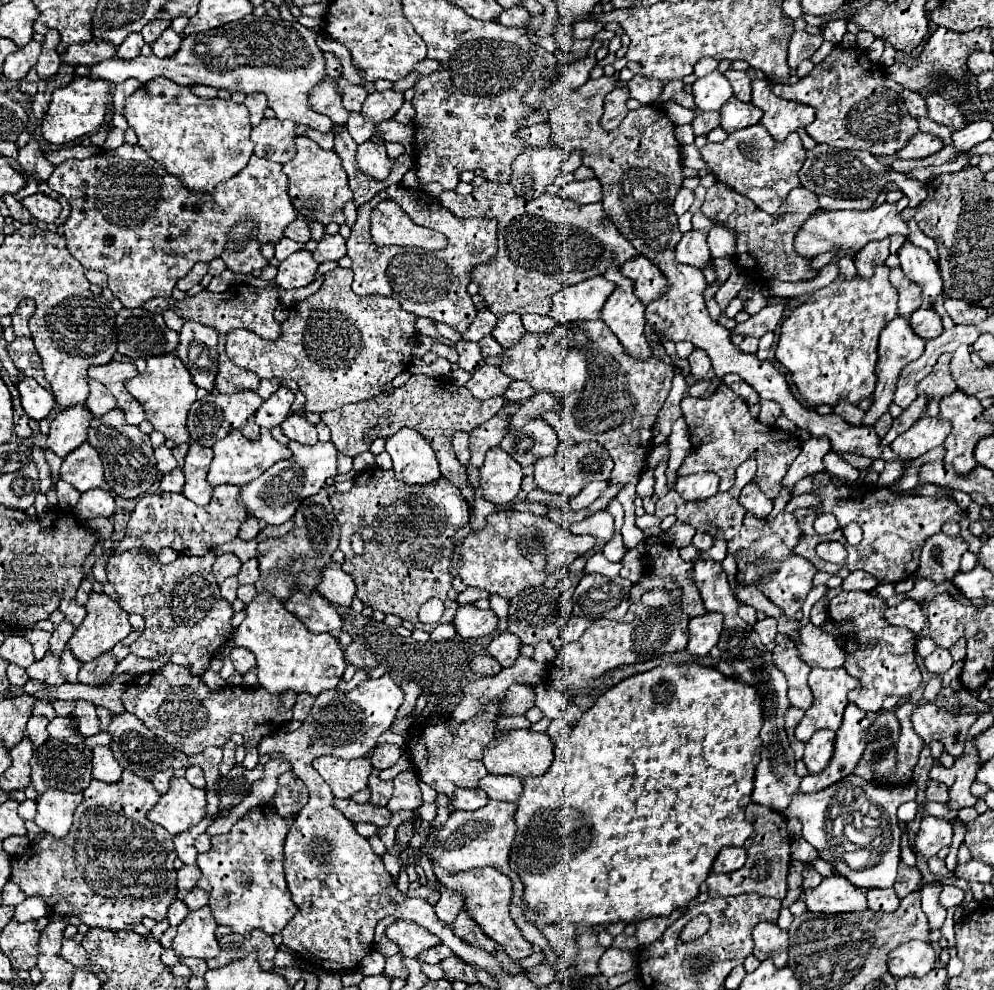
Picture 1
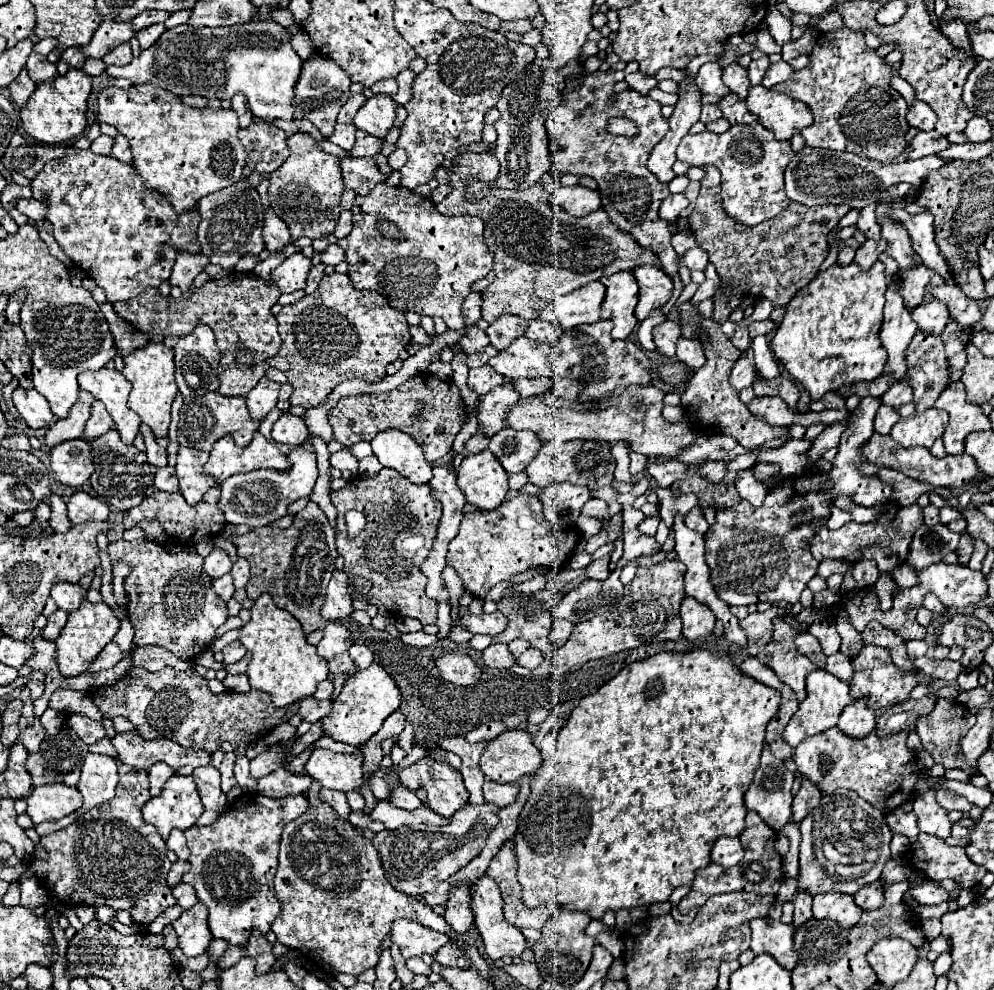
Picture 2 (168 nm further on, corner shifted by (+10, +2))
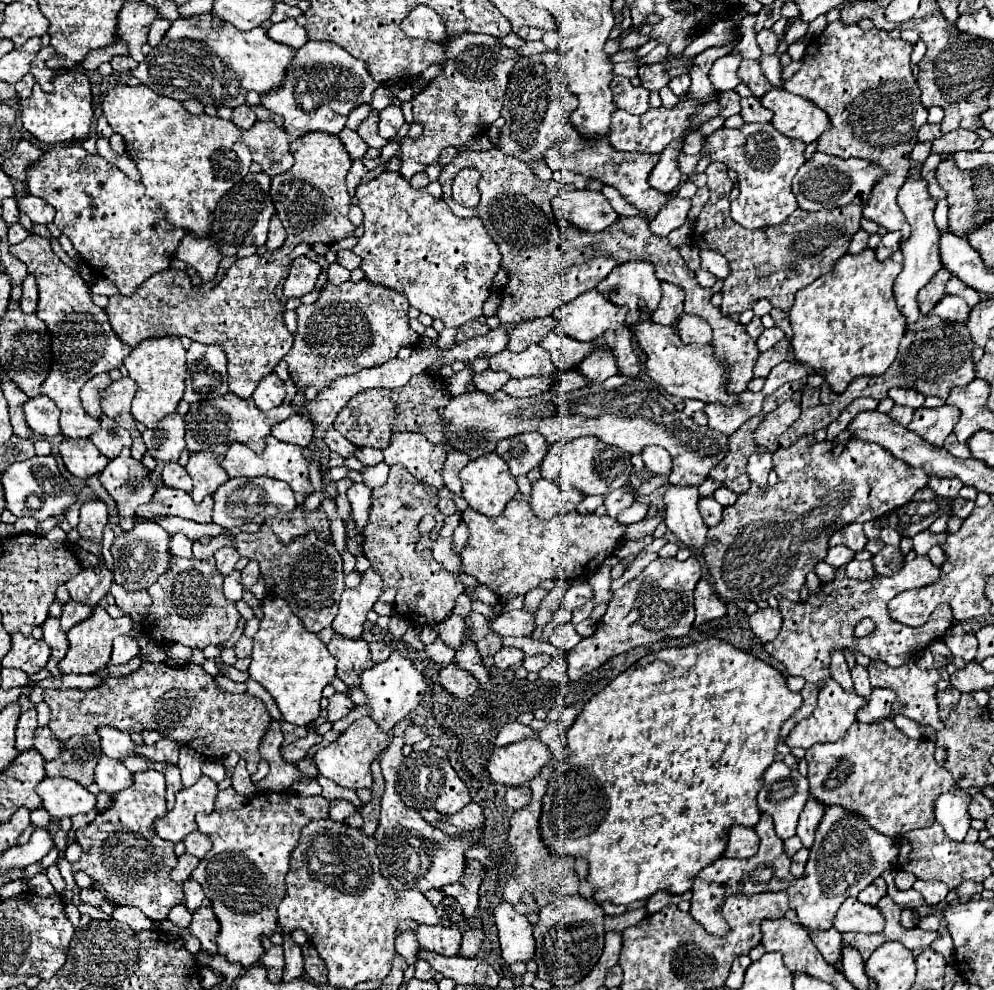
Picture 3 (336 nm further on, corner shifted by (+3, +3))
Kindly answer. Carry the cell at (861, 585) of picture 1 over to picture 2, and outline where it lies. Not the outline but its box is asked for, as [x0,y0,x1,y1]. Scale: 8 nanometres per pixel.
[852,561,880,587]

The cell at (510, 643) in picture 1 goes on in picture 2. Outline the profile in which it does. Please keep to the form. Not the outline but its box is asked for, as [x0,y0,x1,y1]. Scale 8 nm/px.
[484,643,516,669]

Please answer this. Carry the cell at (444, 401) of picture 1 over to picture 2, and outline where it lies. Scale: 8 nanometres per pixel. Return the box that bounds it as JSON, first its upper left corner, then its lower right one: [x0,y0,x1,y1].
[328,373,464,465]

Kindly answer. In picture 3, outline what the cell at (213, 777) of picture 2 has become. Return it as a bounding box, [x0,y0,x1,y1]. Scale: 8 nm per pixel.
[217,788,247,810]

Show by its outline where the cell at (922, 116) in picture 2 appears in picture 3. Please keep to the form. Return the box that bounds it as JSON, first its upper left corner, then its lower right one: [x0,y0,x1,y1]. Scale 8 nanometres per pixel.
[917,124,941,142]

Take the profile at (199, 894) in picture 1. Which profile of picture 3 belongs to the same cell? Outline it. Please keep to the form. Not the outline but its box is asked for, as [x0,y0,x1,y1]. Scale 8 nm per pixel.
[183,878,205,912]

